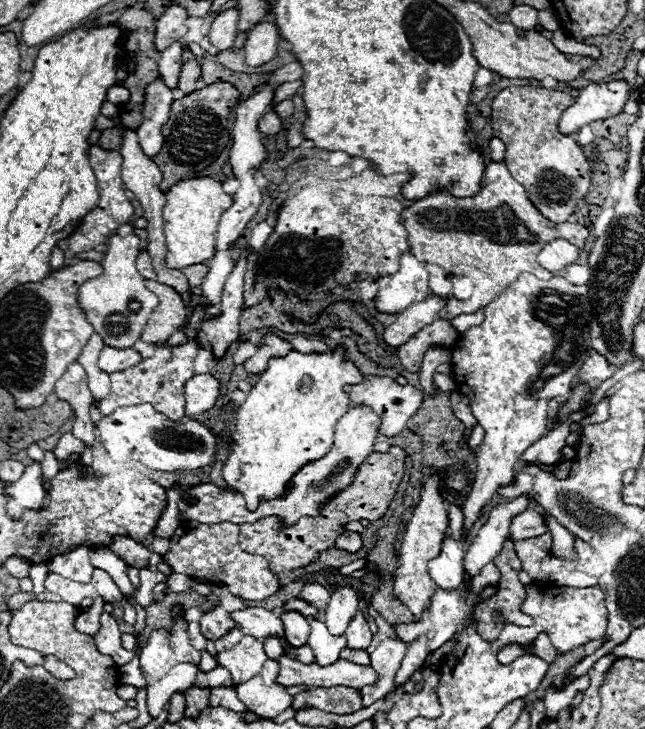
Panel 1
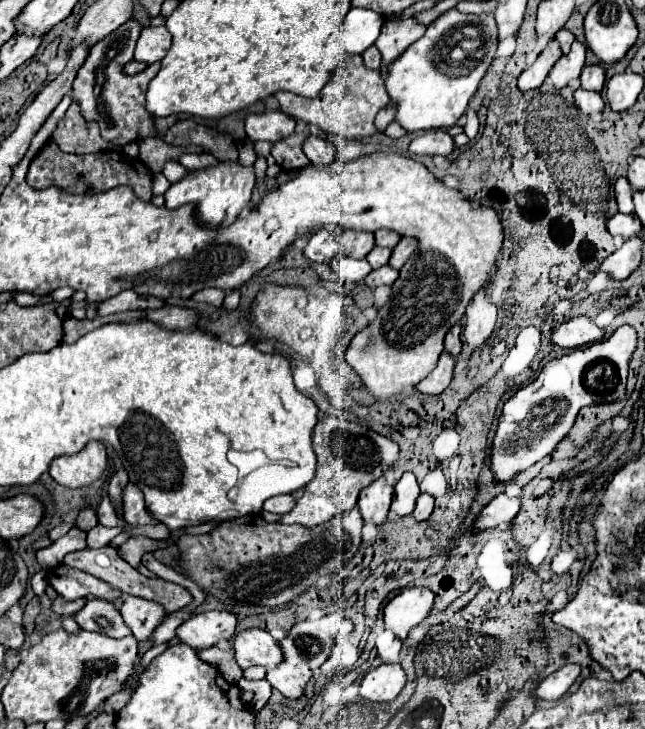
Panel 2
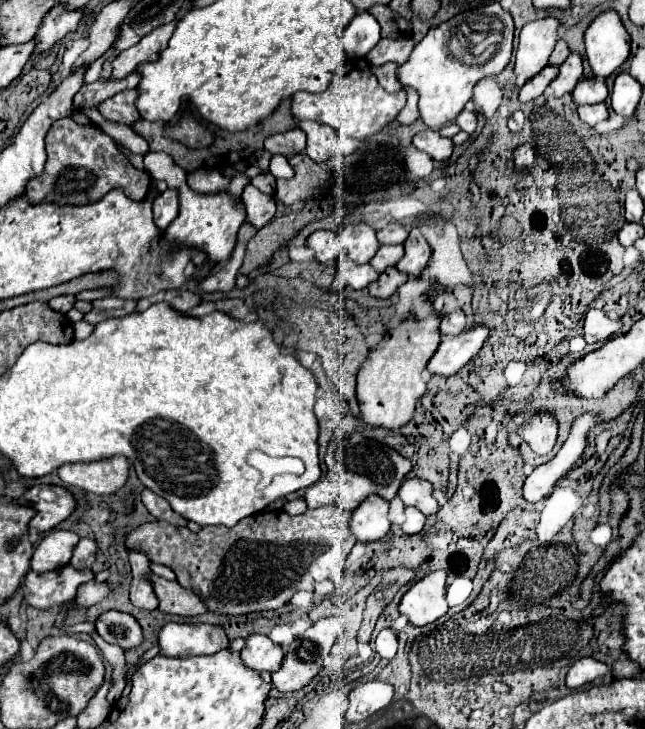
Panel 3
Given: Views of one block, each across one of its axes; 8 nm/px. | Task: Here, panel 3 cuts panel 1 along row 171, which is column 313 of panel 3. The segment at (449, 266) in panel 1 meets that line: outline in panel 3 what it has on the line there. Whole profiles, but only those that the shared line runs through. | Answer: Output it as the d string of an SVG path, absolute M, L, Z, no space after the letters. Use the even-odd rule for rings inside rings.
M360 434L334 438L334 444L330 442L324 460L328 466L328 474L324 480L318 480L314 486L306 488L304 498L308 502L308 508L320 508L326 504L334 504L342 510L352 512L354 508L358 508L358 504L366 496L372 496L372 494L378 494L390 502L396 498L398 488L402 486L406 474L412 470L410 460L400 456L396 450L376 440L368 440Z

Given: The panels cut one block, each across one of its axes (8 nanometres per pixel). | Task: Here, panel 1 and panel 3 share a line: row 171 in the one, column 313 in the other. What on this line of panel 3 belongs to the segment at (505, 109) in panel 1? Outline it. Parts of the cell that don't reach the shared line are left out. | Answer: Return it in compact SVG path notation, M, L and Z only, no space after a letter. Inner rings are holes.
M324 506L308 510L300 516L290 516L284 510L258 512L240 520L234 528L202 528L198 534L188 528L178 528L162 520L146 522L134 528L126 536L126 550L140 550L148 556L148 560L156 564L164 564L176 572L178 582L184 588L196 592L208 610L216 614L252 614L264 610L276 610L290 602L292 594L298 590L312 590L314 582L322 582L330 578L332 570L344 566L356 538L350 536L348 530L350 512L340 510L338 506Z

